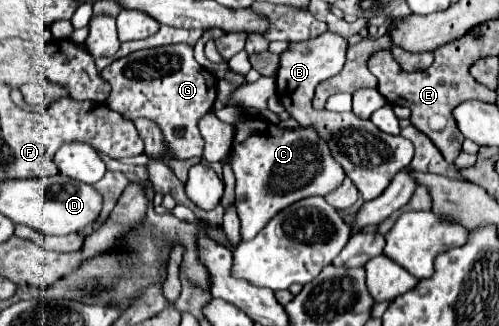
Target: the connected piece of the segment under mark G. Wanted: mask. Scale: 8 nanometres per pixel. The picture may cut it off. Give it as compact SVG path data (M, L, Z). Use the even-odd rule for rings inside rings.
M179 43L161 49L135 51L107 65L101 71L101 77L111 83L109 105L117 105L109 109L119 111L127 119L147 117L159 123L163 137L169 143L169 149L177 155L177 159L203 155L205 141L199 131L199 119L207 111L211 111L217 99L217 79L195 61L193 47ZM143 95L145 95L145 107L133 107L135 103L141 101ZM177 129L181 129L179 135L175 135Z

